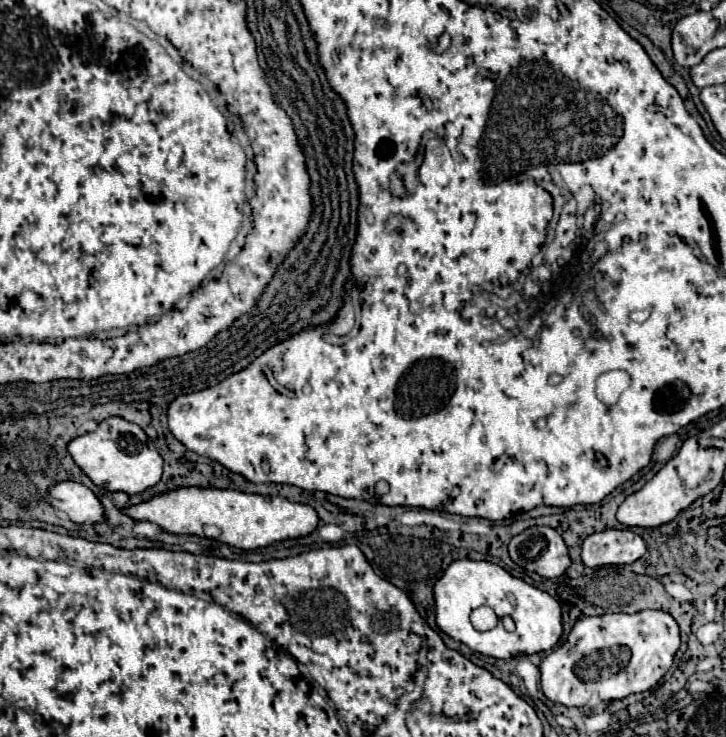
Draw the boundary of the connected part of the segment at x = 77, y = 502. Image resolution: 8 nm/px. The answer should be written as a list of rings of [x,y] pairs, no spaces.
[[[64,480],[54,484],[48,490],[46,502],[56,510],[68,514],[68,518],[76,524],[96,524],[104,520],[104,510],[100,500],[94,496],[92,490],[88,490],[80,482]]]

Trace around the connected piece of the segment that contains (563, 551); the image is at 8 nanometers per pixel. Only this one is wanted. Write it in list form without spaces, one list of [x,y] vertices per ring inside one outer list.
[[[532,526],[514,536],[508,552],[518,566],[544,578],[558,578],[570,566],[568,548],[562,536],[550,526]]]

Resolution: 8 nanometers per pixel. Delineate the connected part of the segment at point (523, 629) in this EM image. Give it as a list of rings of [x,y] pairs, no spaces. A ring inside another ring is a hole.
[[[454,560],[434,584],[436,602],[436,624],[450,638],[464,642],[470,650],[494,658],[512,658],[520,654],[534,654],[540,650],[550,650],[558,644],[562,636],[562,612],[560,604],[548,594],[520,578],[510,576],[498,564],[488,560]],[[488,604],[498,614],[510,614],[516,622],[514,632],[506,632],[500,624],[488,632],[474,630],[470,622],[470,612],[478,606]]]

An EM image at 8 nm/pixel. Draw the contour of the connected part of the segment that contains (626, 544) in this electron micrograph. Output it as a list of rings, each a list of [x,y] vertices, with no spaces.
[[[604,530],[590,534],[582,544],[582,562],[590,568],[632,564],[644,556],[646,544],[632,530]]]

